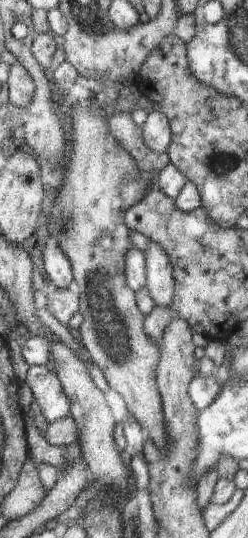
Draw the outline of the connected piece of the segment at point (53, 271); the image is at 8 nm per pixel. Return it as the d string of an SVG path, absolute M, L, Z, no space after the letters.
M50 236L43 252L44 268L50 283L58 287L69 287L73 272L66 254L61 251L55 237Z

